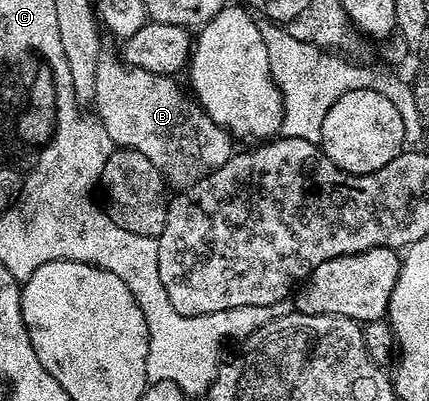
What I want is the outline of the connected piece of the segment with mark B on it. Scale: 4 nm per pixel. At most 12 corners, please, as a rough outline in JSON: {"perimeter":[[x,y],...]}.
{"perimeter":[[101,54],[94,111],[169,188],[234,139],[171,75]]}

